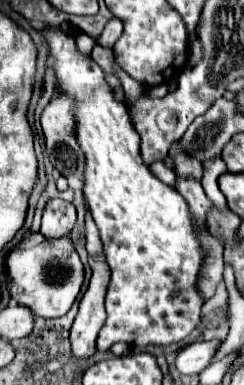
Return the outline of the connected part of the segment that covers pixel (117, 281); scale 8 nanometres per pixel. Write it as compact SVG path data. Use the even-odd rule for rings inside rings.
M59 28L45 32L51 54L55 56L55 74L59 90L77 98L77 140L85 152L85 198L91 208L93 220L99 228L103 242L103 254L111 268L111 284L105 298L107 322L99 332L97 350L109 350L115 342L127 342L129 346L167 346L187 338L201 320L201 308L205 300L197 292L197 280L201 278L205 250L195 230L195 218L185 198L169 184L161 182L149 166L143 164L139 152L139 134L129 120L129 112L123 102L117 102L109 84L103 78L103 70L89 56L79 54L75 40Z

